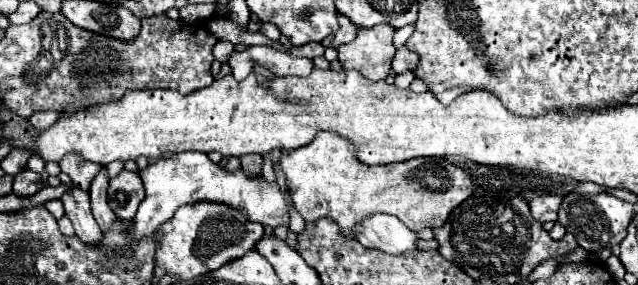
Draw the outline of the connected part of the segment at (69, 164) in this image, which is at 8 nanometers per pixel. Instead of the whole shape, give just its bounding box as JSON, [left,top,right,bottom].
[60,156,102,190]

